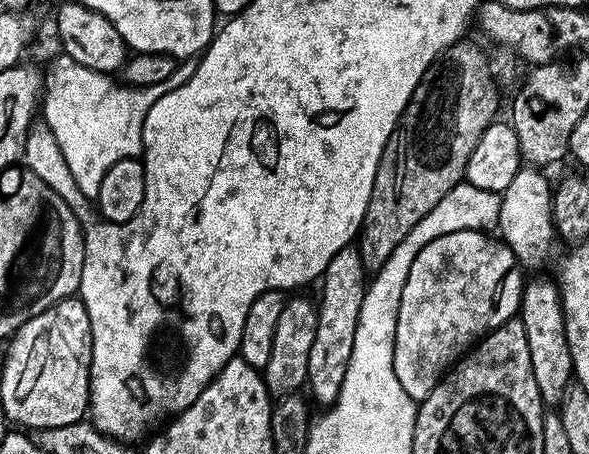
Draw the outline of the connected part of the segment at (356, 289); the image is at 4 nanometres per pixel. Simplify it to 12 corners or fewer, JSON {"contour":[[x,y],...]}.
{"contour":[[358,248],[329,259],[307,385],[335,404],[367,290]]}

